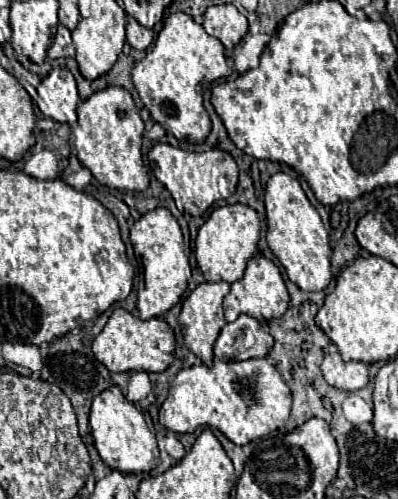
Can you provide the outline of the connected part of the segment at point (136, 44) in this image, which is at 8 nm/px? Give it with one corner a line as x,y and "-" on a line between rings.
130,16
126,18
126,42
128,42
132,48
136,48
136,50
146,50
146,48
150,48
152,40
154,40
154,32
152,32
152,30
140,26
140,24
138,24
134,18
130,18

